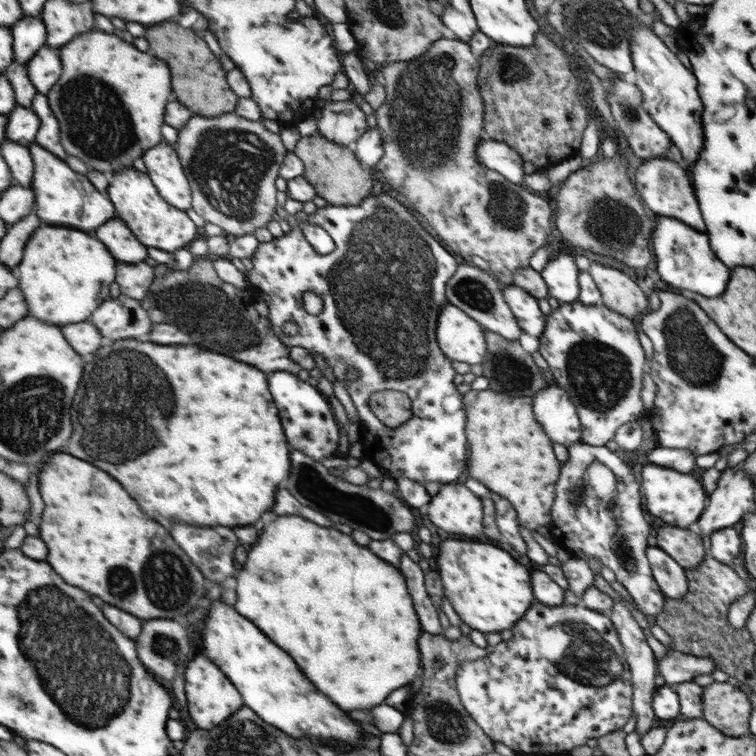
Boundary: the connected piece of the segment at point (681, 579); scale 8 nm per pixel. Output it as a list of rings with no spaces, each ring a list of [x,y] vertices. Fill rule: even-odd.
[[[649,546],[649,560],[653,560],[653,577],[665,599],[678,600],[688,590],[684,568],[663,549]]]

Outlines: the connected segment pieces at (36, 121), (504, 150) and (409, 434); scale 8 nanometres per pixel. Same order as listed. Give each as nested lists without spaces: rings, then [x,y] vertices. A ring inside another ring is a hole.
[[[18,104],[15,110],[9,114],[7,139],[28,147],[36,140],[40,128],[41,118],[37,116],[37,112]]]
[[[484,137],[475,146],[476,157],[481,165],[494,171],[509,183],[524,183],[524,173],[520,153],[504,141],[495,141]]]
[[[387,194],[371,196],[371,200],[375,200],[375,206],[365,206],[363,202],[359,206],[327,205],[307,215],[308,224],[319,226],[334,242],[331,252],[317,254],[299,228],[291,226],[283,236],[255,247],[249,256],[252,266],[245,277],[250,287],[259,294],[259,299],[267,305],[267,316],[273,322],[273,328],[277,328],[277,336],[282,334],[283,325],[295,322],[297,333],[293,336],[282,334],[284,343],[290,347],[301,346],[310,354],[319,354],[331,367],[336,380],[343,382],[362,429],[358,442],[363,447],[363,458],[383,467],[385,475],[394,480],[409,478],[421,485],[424,482],[438,482],[440,485],[455,482],[465,470],[467,458],[467,442],[463,434],[465,410],[459,402],[461,396],[451,382],[453,370],[449,360],[436,342],[435,329],[440,308],[446,303],[445,283],[458,264],[451,253],[431,238],[397,200]],[[303,292],[319,296],[322,308],[317,316],[312,317],[303,309]],[[347,365],[357,369],[355,380],[346,378]],[[382,390],[405,393],[410,400],[411,416],[399,427],[386,427],[369,410],[369,395]]]

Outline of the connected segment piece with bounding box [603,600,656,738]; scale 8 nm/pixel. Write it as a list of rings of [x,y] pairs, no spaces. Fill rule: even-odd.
[[[612,600],[612,602],[613,605],[609,611],[603,613],[609,617],[609,620],[612,620],[612,625],[616,628],[617,636],[620,637],[620,644],[624,649],[624,656],[630,671],[630,684],[632,685],[633,714],[637,719],[634,730],[635,734],[639,734],[639,738],[641,738],[653,726],[653,720],[656,718],[651,707],[651,697],[656,690],[653,681],[656,674],[656,660],[646,644],[646,639],[641,632],[642,629],[633,619],[631,612],[623,605],[622,601]]]

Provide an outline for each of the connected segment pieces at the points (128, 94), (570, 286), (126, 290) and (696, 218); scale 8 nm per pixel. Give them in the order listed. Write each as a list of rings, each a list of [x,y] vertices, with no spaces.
[[[105,32],[80,34],[62,47],[60,54],[64,74],[47,95],[60,120],[61,140],[67,152],[83,162],[89,160],[93,168],[113,172],[111,175],[134,168],[135,160],[142,159],[145,151],[161,140],[161,112],[171,94],[167,66]]]
[[[571,256],[550,258],[539,272],[547,288],[548,297],[554,298],[558,304],[576,301],[579,293],[577,273]]]
[[[117,262],[117,282],[120,292],[135,300],[145,299],[145,292],[153,282],[153,267],[146,263]]]
[[[663,158],[644,160],[633,172],[633,184],[636,184],[641,200],[651,212],[659,214],[659,217],[671,216],[675,220],[689,225],[696,232],[705,233],[705,226],[703,226],[699,210],[697,210],[699,202],[695,202],[696,196],[693,196],[694,191],[691,190],[689,178],[675,162]]]

